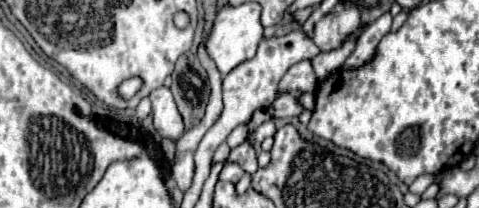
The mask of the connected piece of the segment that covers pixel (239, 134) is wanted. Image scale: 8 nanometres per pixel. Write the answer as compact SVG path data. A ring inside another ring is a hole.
M246 125L235 128L227 138L227 143L231 149L239 146L245 140L251 139L252 134L249 132Z

